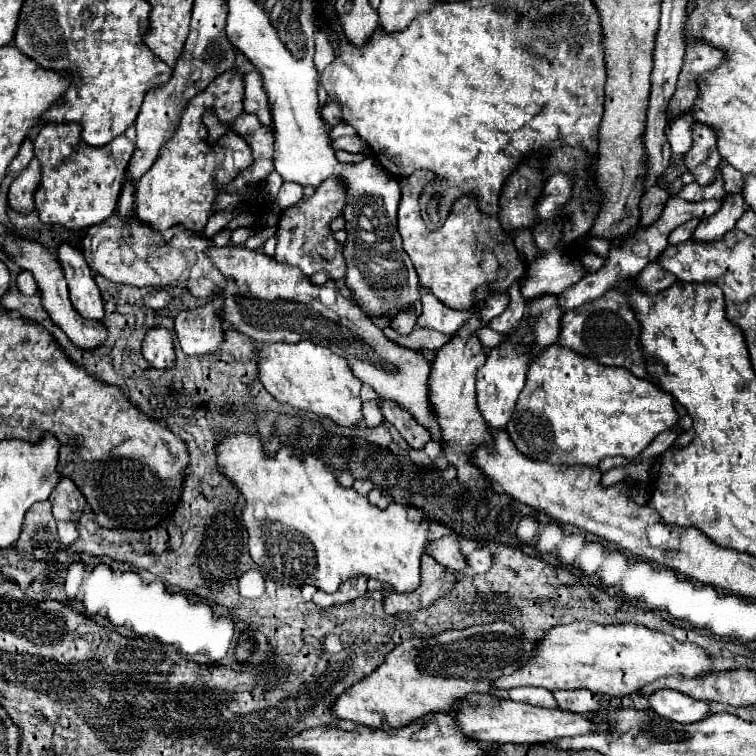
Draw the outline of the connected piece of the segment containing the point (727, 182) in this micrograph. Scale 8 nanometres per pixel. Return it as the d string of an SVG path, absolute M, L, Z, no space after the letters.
M722 164L722 170L720 172L722 172L724 188L726 188L728 194L734 194L734 192L740 192L742 190L744 178L742 178L742 174L736 168L732 168L730 164Z

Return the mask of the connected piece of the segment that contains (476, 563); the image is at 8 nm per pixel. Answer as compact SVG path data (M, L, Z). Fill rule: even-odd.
M478 548L478 550L472 552L466 560L468 560L468 564L470 564L470 568L472 568L474 572L484 574L484 572L488 572L490 566L492 566L492 552L490 552L488 548Z

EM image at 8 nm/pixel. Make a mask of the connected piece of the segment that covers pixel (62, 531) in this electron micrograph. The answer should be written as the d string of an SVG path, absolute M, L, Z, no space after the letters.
M58 522L58 534L60 534L60 542L70 548L76 540L78 540L78 530L76 530L76 524L74 522Z

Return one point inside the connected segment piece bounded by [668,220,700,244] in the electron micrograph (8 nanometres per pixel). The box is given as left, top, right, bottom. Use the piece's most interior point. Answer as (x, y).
(684, 232)

